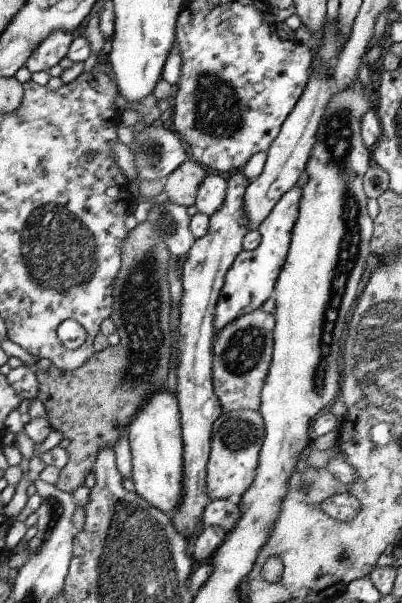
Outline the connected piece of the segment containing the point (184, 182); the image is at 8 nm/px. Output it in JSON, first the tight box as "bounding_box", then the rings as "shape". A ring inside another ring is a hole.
{"bounding_box":[165,158,206,208],"shape":[[[189,158],[168,176],[165,192],[172,203],[187,208],[195,204],[199,187],[206,178],[206,170]]]}

